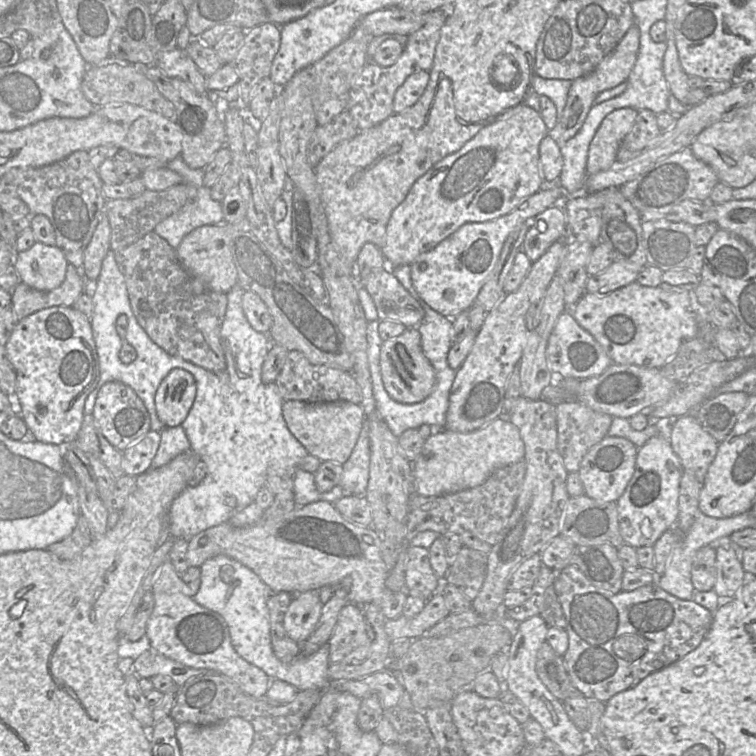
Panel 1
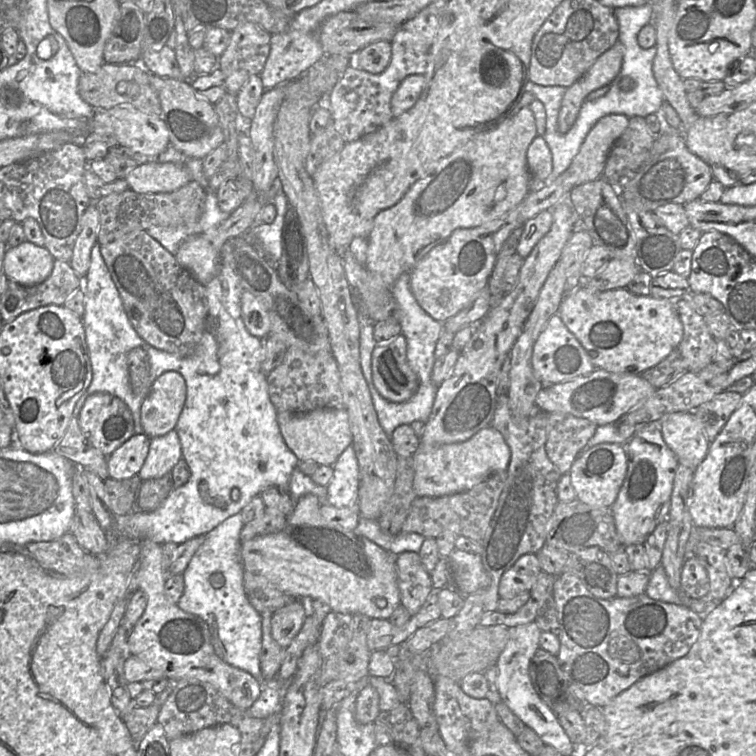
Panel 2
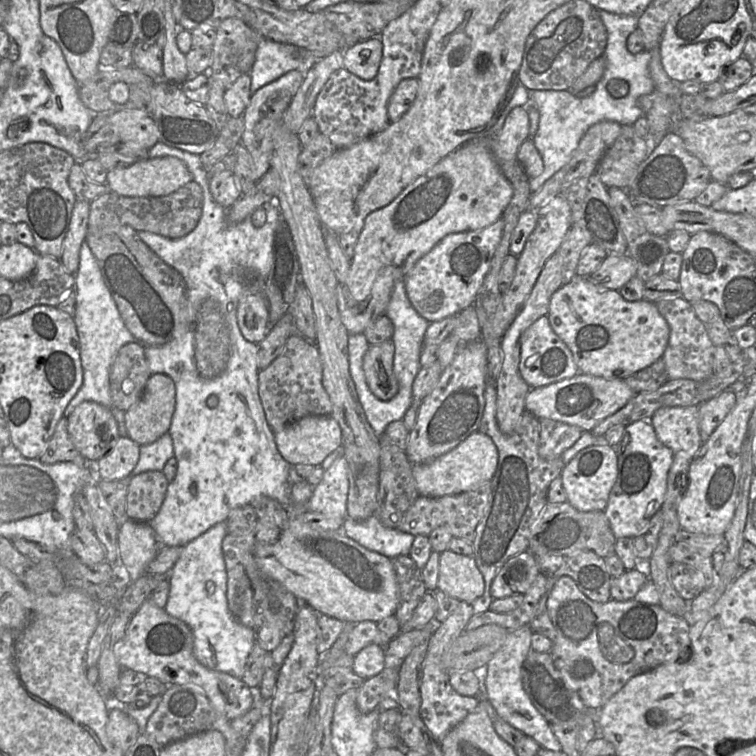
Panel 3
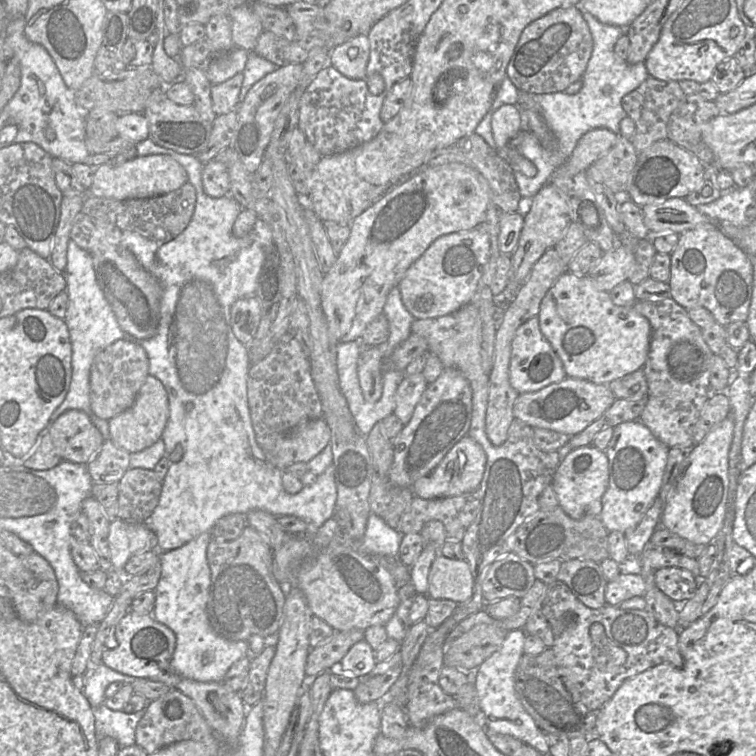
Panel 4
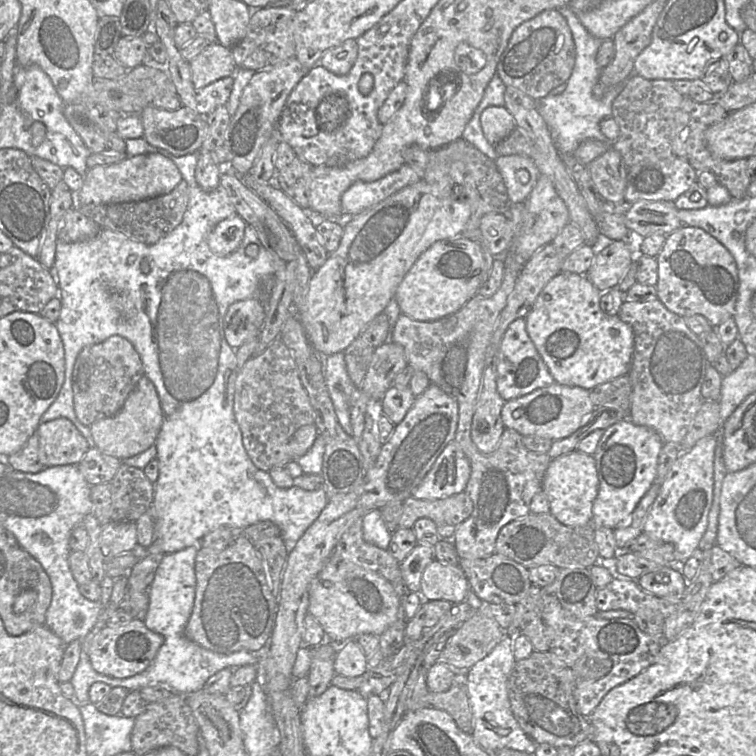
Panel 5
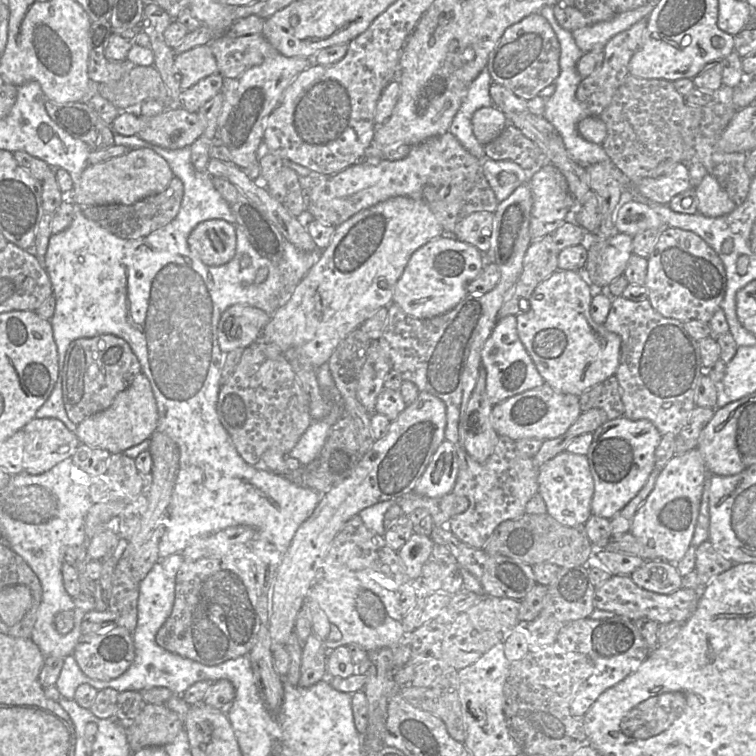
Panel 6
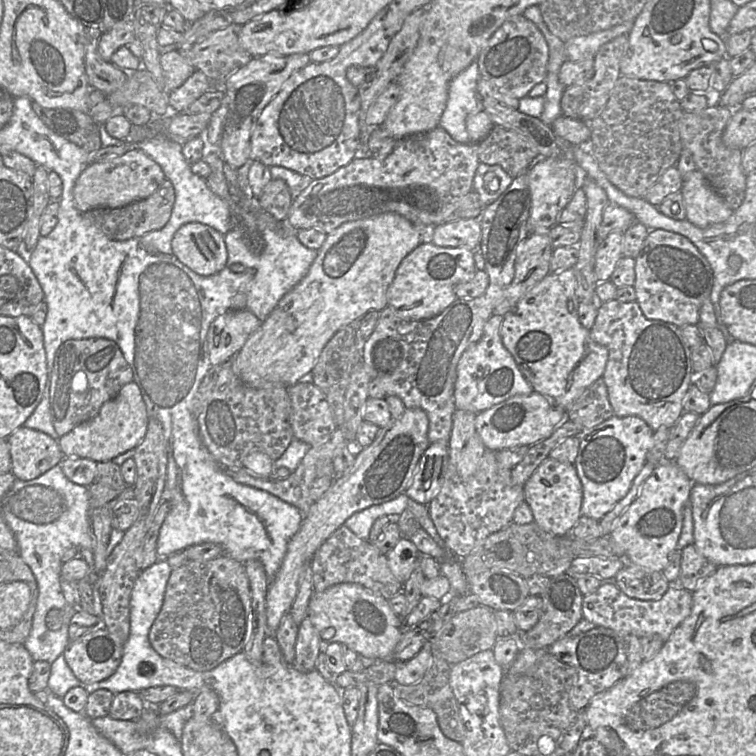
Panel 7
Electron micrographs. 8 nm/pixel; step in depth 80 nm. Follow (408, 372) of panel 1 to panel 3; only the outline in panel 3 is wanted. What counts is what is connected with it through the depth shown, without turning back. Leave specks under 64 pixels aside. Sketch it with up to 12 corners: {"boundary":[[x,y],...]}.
{"boundary":[[391,339],[370,346],[363,371],[371,392],[390,400],[399,391]]}

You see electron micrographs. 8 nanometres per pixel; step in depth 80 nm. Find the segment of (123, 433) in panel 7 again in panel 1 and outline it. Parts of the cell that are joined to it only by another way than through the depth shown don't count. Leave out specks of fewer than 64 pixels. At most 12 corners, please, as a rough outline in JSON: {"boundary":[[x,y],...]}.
{"boundary":[[173,368],[159,384],[155,412],[179,426],[196,395],[194,377]]}

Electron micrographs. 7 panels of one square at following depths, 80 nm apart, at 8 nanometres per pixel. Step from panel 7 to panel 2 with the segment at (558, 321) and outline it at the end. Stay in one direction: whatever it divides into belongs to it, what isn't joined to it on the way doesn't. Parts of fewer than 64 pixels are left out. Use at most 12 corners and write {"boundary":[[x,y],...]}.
{"boundary":[[582,284],[557,315],[596,369],[674,352],[676,299]]}

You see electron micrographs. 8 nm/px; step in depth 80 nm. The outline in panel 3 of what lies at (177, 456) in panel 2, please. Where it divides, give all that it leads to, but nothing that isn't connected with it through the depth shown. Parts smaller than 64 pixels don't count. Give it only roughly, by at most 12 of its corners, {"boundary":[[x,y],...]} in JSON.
{"boundary":[[166,433],[140,447],[130,477],[146,471],[162,472],[174,457],[172,438]]}

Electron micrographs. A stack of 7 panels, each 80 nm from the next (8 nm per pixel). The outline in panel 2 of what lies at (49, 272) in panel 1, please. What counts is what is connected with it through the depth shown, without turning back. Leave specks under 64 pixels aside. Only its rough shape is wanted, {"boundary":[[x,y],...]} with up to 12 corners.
{"boundary":[[26,241],[6,251],[10,281],[34,286],[50,276],[47,248]]}

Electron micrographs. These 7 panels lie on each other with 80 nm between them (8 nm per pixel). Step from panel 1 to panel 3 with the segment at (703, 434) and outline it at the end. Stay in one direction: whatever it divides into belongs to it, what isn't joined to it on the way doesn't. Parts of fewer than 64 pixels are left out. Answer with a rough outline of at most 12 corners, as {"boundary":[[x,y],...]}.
{"boundary":[[699,406],[665,407],[650,418],[673,453],[697,454]]}

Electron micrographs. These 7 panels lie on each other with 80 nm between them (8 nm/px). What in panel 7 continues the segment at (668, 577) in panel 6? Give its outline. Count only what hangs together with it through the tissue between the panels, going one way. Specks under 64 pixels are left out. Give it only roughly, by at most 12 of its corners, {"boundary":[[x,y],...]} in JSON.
{"boundary":[[627,564],[612,580],[630,598],[657,600],[660,571]]}

